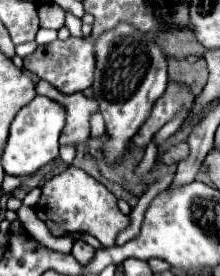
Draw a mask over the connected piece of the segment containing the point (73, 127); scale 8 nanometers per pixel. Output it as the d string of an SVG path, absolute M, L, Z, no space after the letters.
M43 80L37 84L37 94L57 100L57 104L65 108L65 128L59 140L61 144L79 144L89 138L89 118L93 112L99 110L93 98L87 98L81 92L65 96L57 92L57 88L49 86L49 82L43 82Z

